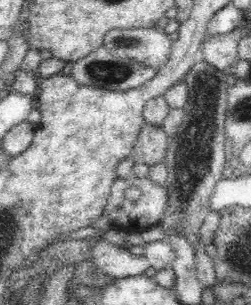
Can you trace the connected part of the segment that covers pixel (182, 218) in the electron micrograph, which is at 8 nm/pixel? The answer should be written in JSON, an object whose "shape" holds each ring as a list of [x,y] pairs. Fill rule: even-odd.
{"shape":[[[198,59],[185,75],[189,98],[184,110],[182,125],[178,131],[169,136],[167,142],[165,165],[167,179],[168,204],[164,208],[164,218],[157,224],[163,228],[165,239],[172,234],[183,234],[194,247],[198,278],[204,288],[213,288],[217,281],[214,261],[206,253],[206,245],[200,243],[198,230],[204,220],[212,213],[210,196],[217,182],[223,179],[226,163],[226,126],[227,94],[229,85],[225,83],[228,72],[218,71],[214,66]]]}

